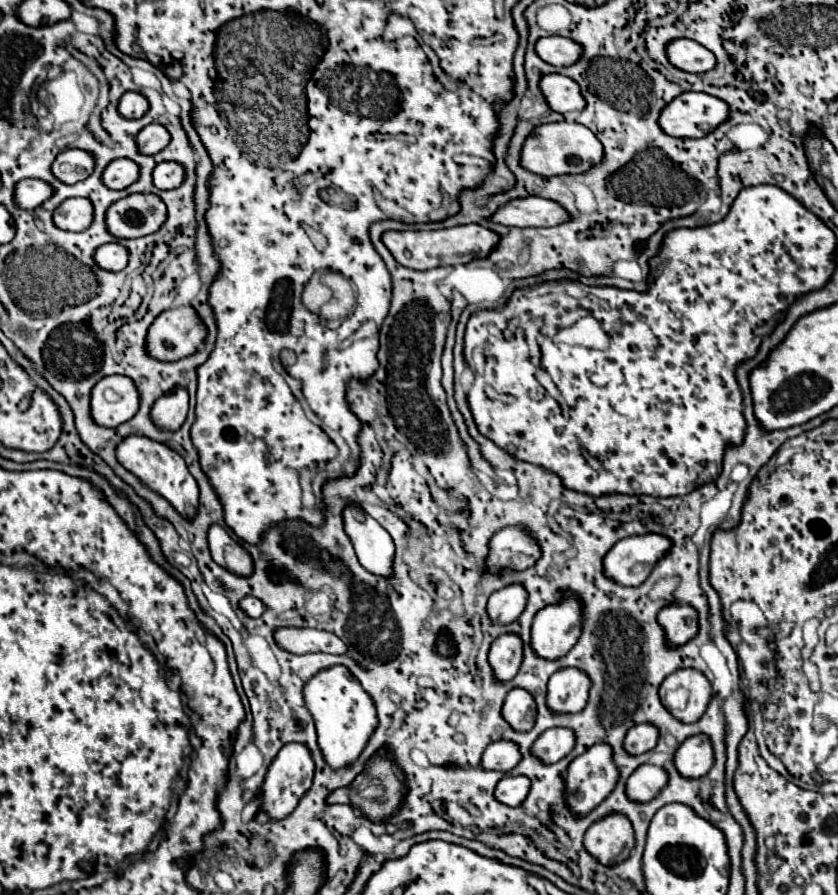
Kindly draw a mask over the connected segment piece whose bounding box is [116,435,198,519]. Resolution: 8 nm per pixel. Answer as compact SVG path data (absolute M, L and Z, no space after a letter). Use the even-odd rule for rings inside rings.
M130 435L120 441L120 445L116 448L116 457L125 469L138 477L142 483L146 483L152 491L166 497L182 517L192 519L196 515L198 483L190 475L186 461L178 453L174 453L174 449L146 436Z

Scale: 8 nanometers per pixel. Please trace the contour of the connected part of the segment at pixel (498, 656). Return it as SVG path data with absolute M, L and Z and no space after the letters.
M504 633L498 637L488 653L488 661L498 681L512 679L522 665L522 639L516 633Z

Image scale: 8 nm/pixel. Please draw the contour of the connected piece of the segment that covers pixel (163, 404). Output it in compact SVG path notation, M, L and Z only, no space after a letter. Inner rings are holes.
M182 387L168 391L154 403L150 413L152 421L162 429L170 429L170 431L180 429L188 415L188 399L190 399L188 391Z

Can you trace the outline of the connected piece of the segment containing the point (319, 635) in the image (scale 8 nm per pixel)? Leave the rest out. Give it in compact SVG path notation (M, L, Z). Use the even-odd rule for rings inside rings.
M278 629L274 633L278 645L286 651L292 653L310 653L310 651L324 651L324 653L334 653L342 655L346 653L346 643L338 639L334 633L328 631L318 631L318 629Z

